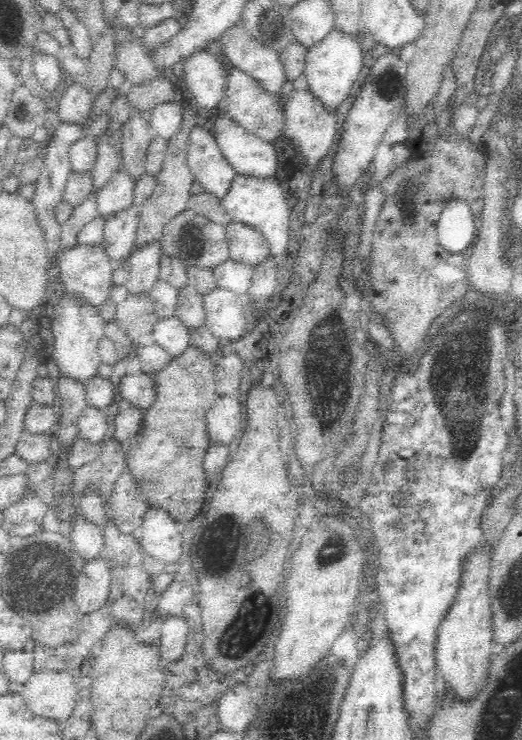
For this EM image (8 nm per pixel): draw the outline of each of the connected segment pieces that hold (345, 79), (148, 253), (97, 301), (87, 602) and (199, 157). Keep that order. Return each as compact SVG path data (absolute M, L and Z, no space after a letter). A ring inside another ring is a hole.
M335 28L319 43L309 47L305 56L305 70L302 75L308 79L307 91L333 115L350 98L354 85L359 84L364 75L362 66L365 58L361 47L352 37Z
M161 239L140 244L135 248L129 258L129 279L125 283L129 292L142 292L150 290L159 279L161 271L161 258L165 252Z
M78 244L70 250L64 250L58 258L58 266L60 266L62 286L64 286L58 288L58 292L62 292L66 297L74 297L84 305L100 308L101 304L104 304L113 284L111 277L115 267L112 266L108 255L104 253L103 245L88 248L86 245Z
M102 558L88 562L78 578L74 588L74 604L80 612L90 614L102 608L110 594L110 570Z
M196 127L191 133L188 164L196 182L207 193L224 198L238 176L236 169L222 153L213 131Z

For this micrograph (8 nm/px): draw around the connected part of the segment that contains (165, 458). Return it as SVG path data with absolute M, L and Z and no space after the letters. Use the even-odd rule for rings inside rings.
M190 345L165 369L154 374L156 400L145 409L142 430L126 443L127 465L138 480L138 486L142 486L141 493L148 500L148 506L164 508L176 522L196 518L208 490L202 462L210 446L207 412L216 394L215 365L209 355Z

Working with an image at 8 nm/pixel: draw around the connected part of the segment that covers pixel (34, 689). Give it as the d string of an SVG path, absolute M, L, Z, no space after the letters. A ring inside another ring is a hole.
M36 672L26 684L24 694L28 710L36 716L56 722L68 720L76 707L78 690L68 674Z

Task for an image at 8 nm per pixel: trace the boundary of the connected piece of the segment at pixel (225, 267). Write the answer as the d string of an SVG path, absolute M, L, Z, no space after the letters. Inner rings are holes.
M229 258L213 268L217 286L232 292L245 293L251 283L254 269L250 265Z

